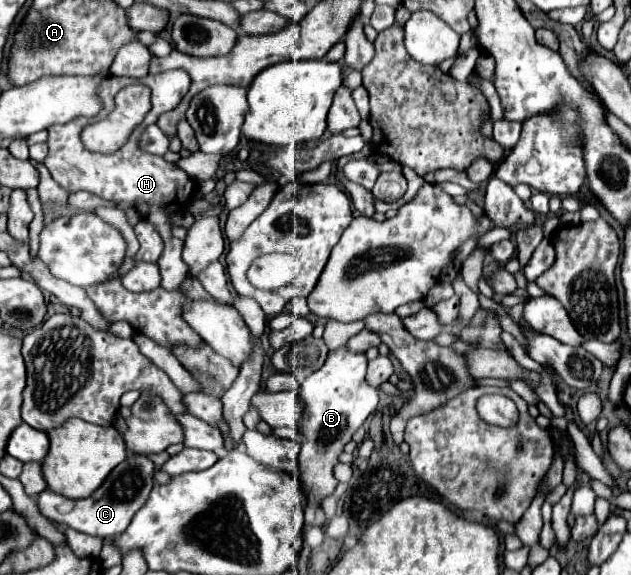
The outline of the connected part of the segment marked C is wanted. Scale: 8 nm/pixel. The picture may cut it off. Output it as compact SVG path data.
M132 452L124 460L124 464L116 466L108 480L88 498L82 500L70 500L62 494L56 494L52 490L44 490L38 494L38 510L42 516L46 516L54 524L66 524L78 532L98 536L98 538L116 538L120 536L132 522L132 516L140 510L140 504L148 498L148 492L152 490L154 464L146 456L134 456Z

